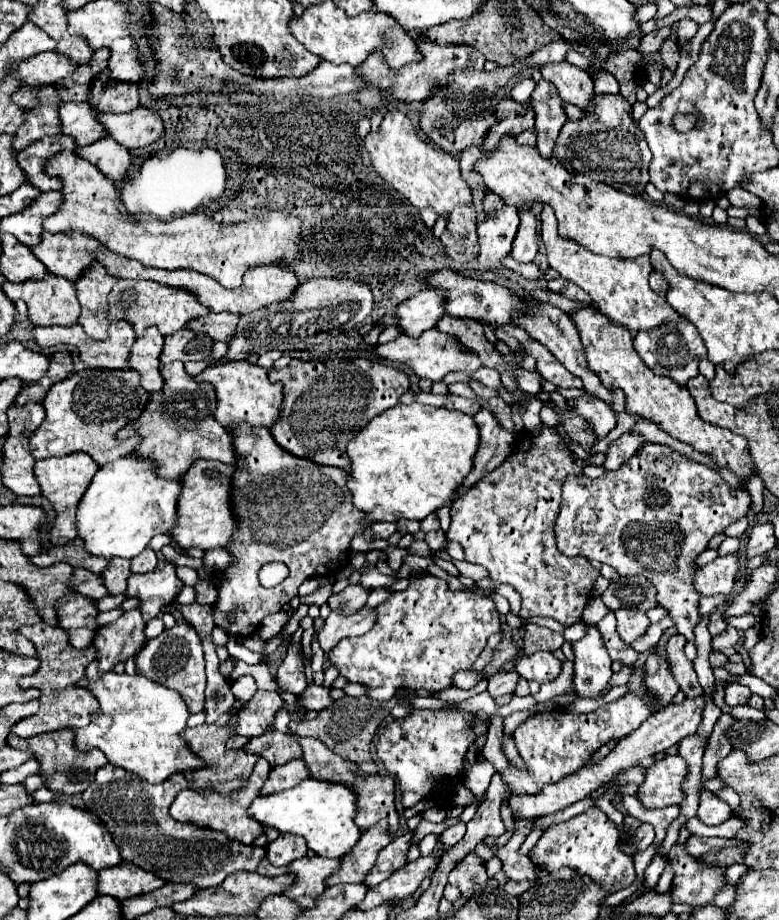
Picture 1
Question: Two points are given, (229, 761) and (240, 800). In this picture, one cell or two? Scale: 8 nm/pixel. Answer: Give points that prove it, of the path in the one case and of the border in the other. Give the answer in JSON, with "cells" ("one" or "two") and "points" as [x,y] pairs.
{"cells":"two","points":[[188,788],[197,791],[197,793],[208,790],[228,794],[235,792],[246,784],[246,780],[252,773],[252,768],[257,763],[258,758]]}

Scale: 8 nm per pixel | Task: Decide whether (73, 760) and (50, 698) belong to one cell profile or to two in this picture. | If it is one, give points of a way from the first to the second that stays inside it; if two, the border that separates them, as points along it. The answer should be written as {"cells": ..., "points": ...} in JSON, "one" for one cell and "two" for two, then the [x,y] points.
{"cells":"two","points":[[12,732],[19,737],[23,737],[23,739],[28,739],[43,733],[74,730]]}

